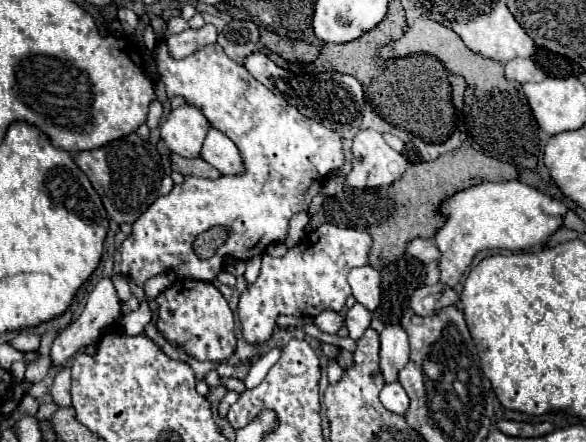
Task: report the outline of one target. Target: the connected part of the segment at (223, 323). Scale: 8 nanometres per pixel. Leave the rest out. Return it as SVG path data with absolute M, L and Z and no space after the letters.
M178 279L164 293L158 295L160 321L158 331L172 343L178 343L190 357L198 361L224 361L236 349L234 337L234 315L228 307L228 301L208 281L196 279Z

